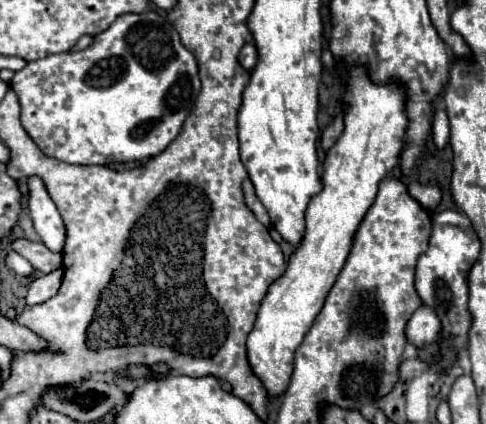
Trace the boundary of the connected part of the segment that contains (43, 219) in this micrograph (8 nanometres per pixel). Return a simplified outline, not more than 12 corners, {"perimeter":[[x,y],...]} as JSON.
{"perimeter":[[29,178],[29,210],[43,244],[61,252],[63,218],[41,178]]}

